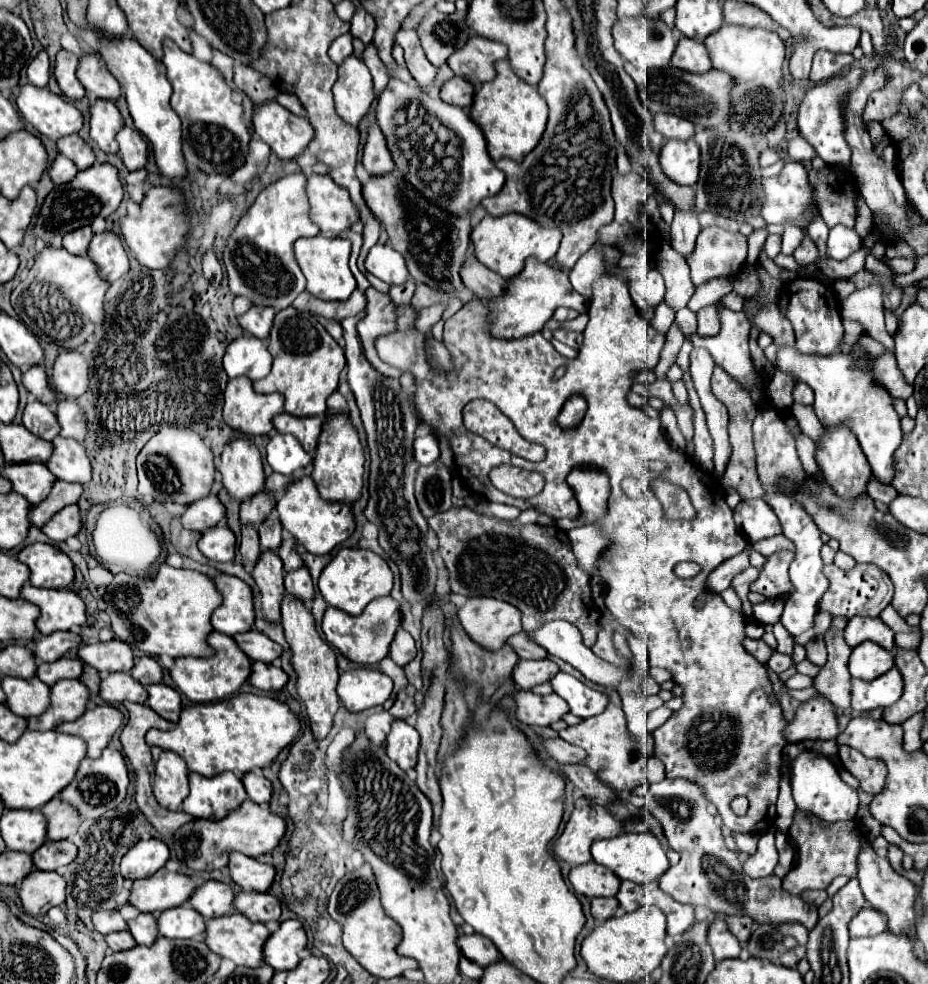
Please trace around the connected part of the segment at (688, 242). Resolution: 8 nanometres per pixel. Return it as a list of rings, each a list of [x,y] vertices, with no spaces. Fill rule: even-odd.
[[[675,211],[673,223],[671,223],[671,237],[673,237],[673,249],[681,255],[689,255],[695,247],[695,239],[699,235],[701,227],[697,221],[697,211]]]

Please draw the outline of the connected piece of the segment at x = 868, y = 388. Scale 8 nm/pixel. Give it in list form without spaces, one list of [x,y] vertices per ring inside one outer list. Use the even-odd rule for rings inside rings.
[[[795,347],[779,349],[779,369],[791,371],[815,391],[813,411],[823,427],[847,427],[855,433],[869,465],[881,483],[891,483],[895,473],[895,451],[901,445],[901,423],[893,409],[893,399],[885,387],[881,387],[867,367],[861,367],[861,359],[849,353],[819,357],[803,355]]]

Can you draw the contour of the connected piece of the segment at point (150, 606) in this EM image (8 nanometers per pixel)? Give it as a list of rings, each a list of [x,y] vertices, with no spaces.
[[[161,565],[155,579],[137,579],[127,573],[117,573],[103,599],[109,605],[107,611],[115,635],[139,651],[153,657],[169,655],[173,659],[213,655],[207,643],[213,631],[209,619],[223,603],[223,597],[207,575],[191,569],[173,569],[169,565]]]

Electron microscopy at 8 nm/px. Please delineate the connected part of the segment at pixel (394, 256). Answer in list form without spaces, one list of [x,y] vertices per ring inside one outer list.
[[[373,245],[365,259],[365,269],[389,285],[401,285],[409,277],[401,253],[391,245]]]

